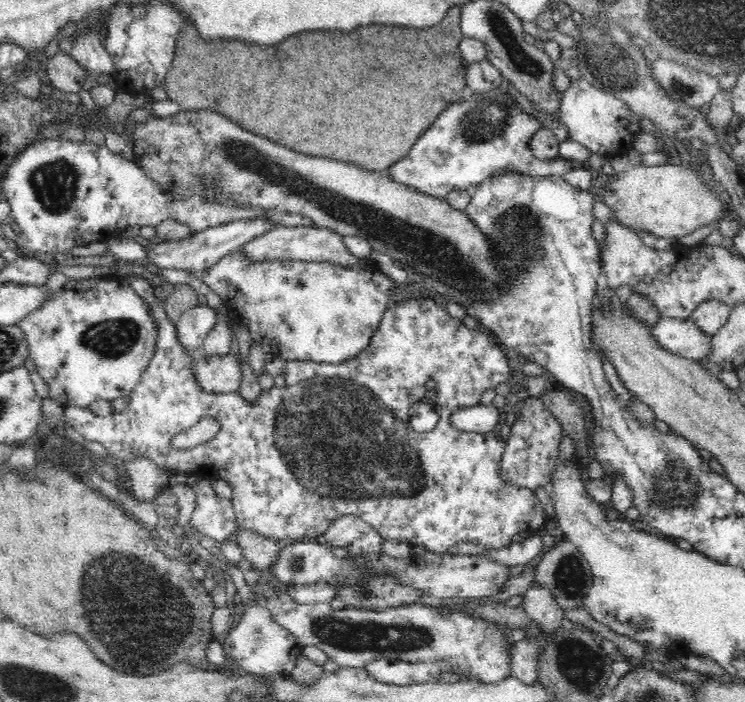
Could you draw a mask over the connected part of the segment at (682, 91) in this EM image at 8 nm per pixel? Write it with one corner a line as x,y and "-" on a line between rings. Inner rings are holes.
658,59
649,63
651,77
659,87
688,106
702,108
721,91
716,76
704,74
673,60

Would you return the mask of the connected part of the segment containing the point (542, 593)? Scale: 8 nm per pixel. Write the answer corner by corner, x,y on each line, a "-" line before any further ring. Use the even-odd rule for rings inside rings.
533,584
523,595
523,609
544,631
554,632
564,620
564,610
541,584

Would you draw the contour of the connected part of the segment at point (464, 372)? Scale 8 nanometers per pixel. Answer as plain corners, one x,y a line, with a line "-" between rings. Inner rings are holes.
129,275
126,281
140,296
146,299
150,313
156,321
157,340
156,348
153,357
149,360
140,383
134,388
130,396
130,404
126,407
124,414
110,414
106,417
98,417
92,415
88,407
72,407
65,406
64,420
72,429
76,430
86,440
92,442
100,442
110,455
110,459
117,462
119,465
128,462
128,460
136,460
136,458
148,458
156,465
170,470
175,468
179,472
187,472
198,478
211,478
225,480
232,487
232,507
237,519
237,524
240,528
248,531
256,531
262,536
279,541
284,544
288,541
314,540
318,536
322,536
328,526
334,520
341,516
358,516
360,520
366,521
372,528
378,532
378,535
383,540
396,540
402,543
411,545
420,544
429,552
446,553
452,546
460,544
460,542
477,542
486,547
486,550
493,548
504,548
512,542
515,534
520,532
541,532
548,520
544,512
544,507
540,503
540,499
536,496
535,491
528,488
511,485
506,483
500,476
500,462
503,458
506,440
494,436
493,432
478,433
478,432
463,432
450,423
452,414
460,408
468,408
481,405
481,398
486,390
496,389
499,384
508,383
510,378
510,366
508,359
504,356
501,345
495,341
495,338
489,331
477,326
476,329
468,329
462,324
462,320
453,318
446,309
440,307
432,299
416,298
400,301
399,303
390,304
388,310
382,315
379,327
372,335
368,346
364,348
360,354
353,356
351,359
344,360
340,364
334,363
316,363
312,361
292,362
284,366
286,370
286,387
271,388
268,392
258,398
255,404
248,403
238,393
215,394
205,392
196,382
194,371
192,371
192,357
190,351
186,351
180,346
178,339
178,329
176,325
168,320
162,302
154,295
154,286
150,285
145,278
139,275
-
416,402
430,404
435,411
440,415
440,424
438,424
430,432
415,432
411,427
411,416
408,414
410,406
-
204,418
212,418
216,420
221,428
219,432
208,442
200,444
195,448
188,448
186,451
172,449
172,440
174,437
186,429
192,428
199,424

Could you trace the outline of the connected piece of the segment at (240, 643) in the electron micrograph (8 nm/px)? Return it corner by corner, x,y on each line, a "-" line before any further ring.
257,601
243,614
235,628
223,636
223,650
226,656
232,656
247,673
254,675
276,675
289,673
296,668
298,654
302,647
296,636
280,626
266,607
260,607

